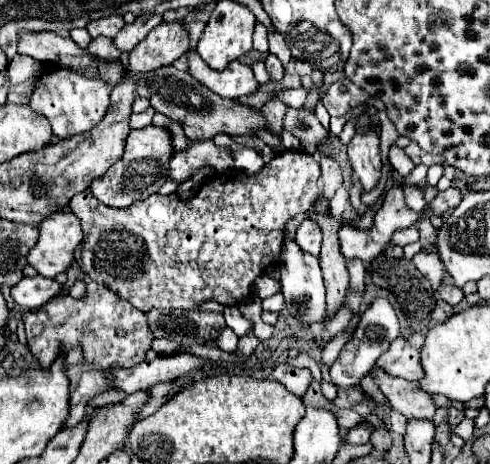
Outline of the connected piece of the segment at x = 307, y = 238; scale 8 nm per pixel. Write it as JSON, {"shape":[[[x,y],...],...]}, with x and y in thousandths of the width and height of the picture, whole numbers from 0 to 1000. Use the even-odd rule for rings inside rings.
{"shape":[[[622,472],[606,494],[602,519],[618,541],[627,541],[635,550],[651,550],[651,541],[655,541],[655,489],[647,485],[647,476]]]}

